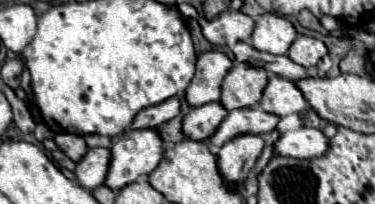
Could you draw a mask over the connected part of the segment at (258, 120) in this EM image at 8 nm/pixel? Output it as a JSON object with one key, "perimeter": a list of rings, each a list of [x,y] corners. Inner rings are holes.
{"perimeter":[[[238,108],[232,110],[224,122],[218,126],[216,134],[210,138],[210,142],[214,146],[222,146],[228,140],[240,136],[240,134],[268,134],[278,126],[278,116],[276,114],[268,114],[264,110],[258,108]]]}

